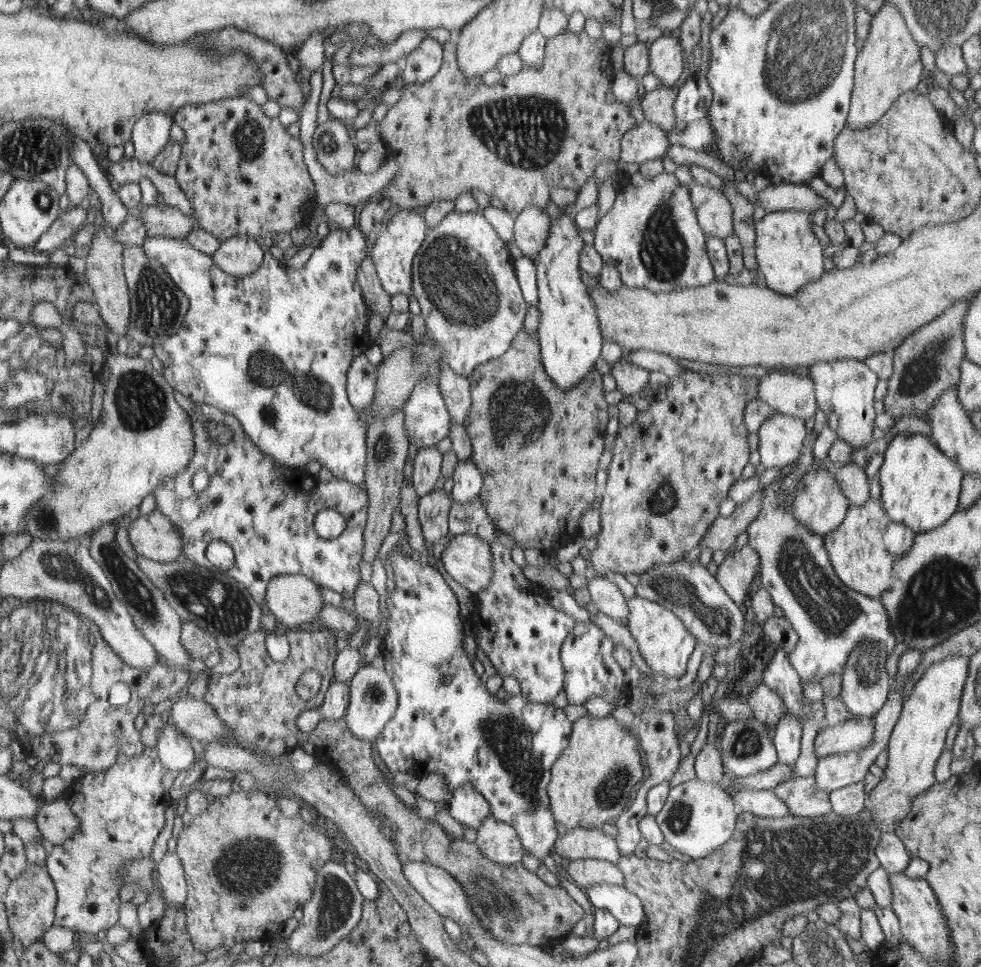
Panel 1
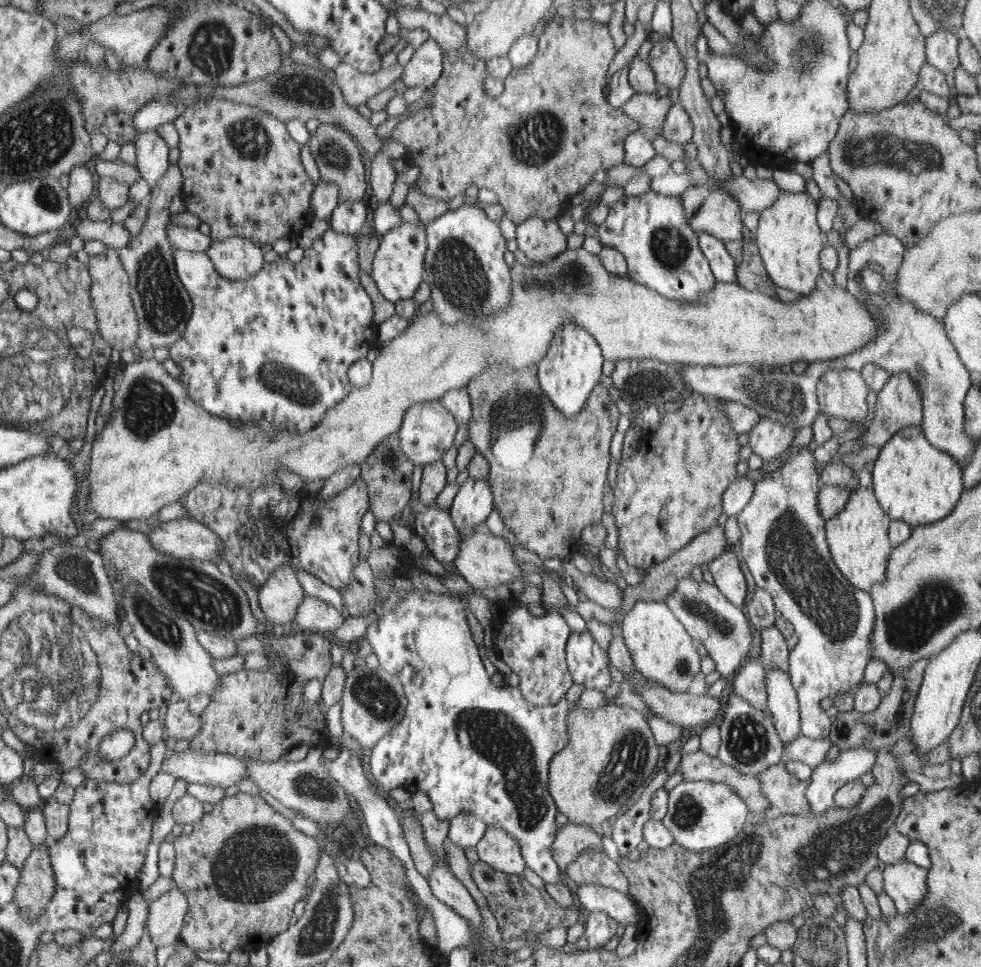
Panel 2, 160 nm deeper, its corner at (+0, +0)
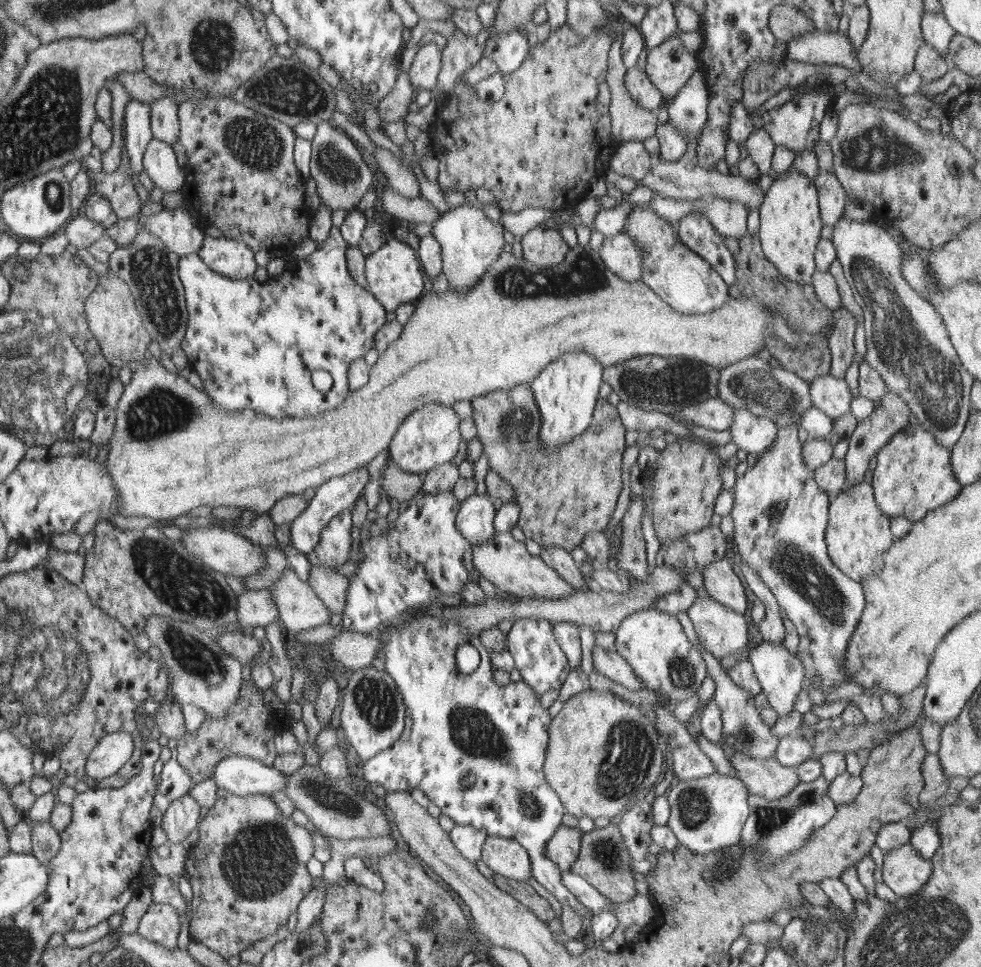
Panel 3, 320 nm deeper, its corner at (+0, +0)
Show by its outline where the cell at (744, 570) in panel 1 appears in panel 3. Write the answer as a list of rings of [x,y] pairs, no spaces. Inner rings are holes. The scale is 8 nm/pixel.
[[[723,559],[705,565],[702,570],[703,586],[709,598],[715,598],[719,604],[743,615],[747,598],[739,578],[733,573],[729,562]]]

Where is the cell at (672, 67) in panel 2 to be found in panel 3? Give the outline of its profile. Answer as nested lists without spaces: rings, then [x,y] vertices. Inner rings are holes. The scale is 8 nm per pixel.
[[[670,37],[646,52],[645,74],[662,94],[664,101],[668,101],[683,88],[695,70],[695,58],[679,44],[676,37]]]

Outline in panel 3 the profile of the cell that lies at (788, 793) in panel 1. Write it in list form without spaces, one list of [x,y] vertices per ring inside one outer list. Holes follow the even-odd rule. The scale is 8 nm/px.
[[[733,753],[727,759],[734,770],[734,776],[744,782],[750,795],[775,800],[785,796],[800,781],[794,767],[781,766],[774,758],[752,759],[743,753]]]

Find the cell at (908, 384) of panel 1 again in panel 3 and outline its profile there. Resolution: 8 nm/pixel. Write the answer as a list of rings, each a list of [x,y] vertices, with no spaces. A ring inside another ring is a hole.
[[[885,392],[879,402],[874,402],[874,408],[871,414],[861,422],[857,422],[855,429],[848,439],[847,451],[844,457],[845,482],[843,491],[850,489],[852,484],[861,481],[864,478],[864,472],[867,470],[869,459],[873,454],[885,446],[894,432],[913,424],[911,413],[905,407],[905,403],[891,392]]]

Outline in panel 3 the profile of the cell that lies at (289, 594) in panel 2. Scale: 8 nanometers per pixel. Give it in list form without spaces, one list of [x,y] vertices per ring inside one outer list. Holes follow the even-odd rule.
[[[268,588],[257,591],[248,590],[237,595],[236,614],[241,627],[267,626],[270,622],[279,621],[279,609],[272,601]]]

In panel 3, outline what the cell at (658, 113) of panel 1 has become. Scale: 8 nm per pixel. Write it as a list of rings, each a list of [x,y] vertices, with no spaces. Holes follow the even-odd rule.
[[[616,36],[611,44],[608,58],[608,77],[605,78],[610,92],[608,113],[612,118],[612,129],[617,142],[639,141],[656,134],[659,124],[656,112],[640,106],[624,86],[624,74],[627,67],[622,63],[621,40]]]

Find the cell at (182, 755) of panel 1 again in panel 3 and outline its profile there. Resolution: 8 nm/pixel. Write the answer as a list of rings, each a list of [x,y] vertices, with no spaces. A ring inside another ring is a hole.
[[[222,757],[211,780],[221,793],[234,795],[265,794],[270,796],[284,788],[286,775],[273,765],[265,766],[253,757]]]

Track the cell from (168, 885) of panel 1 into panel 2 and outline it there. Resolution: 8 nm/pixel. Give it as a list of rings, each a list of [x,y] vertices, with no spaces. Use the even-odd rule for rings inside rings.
[[[176,887],[171,888],[164,894],[158,894],[153,897],[147,907],[148,918],[146,918],[145,928],[147,935],[153,945],[164,947],[174,944],[178,940],[181,928],[183,926],[183,917],[188,912],[188,905],[183,893]]]

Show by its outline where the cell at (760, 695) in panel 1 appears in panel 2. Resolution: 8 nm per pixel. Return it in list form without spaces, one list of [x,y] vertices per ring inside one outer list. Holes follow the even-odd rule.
[[[759,662],[741,665],[729,679],[729,689],[744,698],[753,708],[766,708],[765,671]]]

